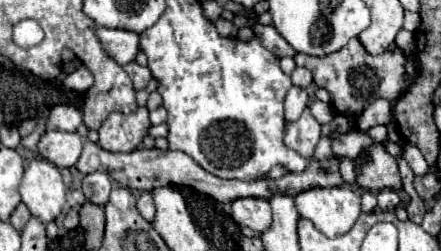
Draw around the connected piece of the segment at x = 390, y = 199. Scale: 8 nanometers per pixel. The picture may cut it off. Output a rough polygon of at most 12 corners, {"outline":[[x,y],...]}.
{"outline":[[394,189],[378,193],[378,207],[394,211],[400,203]]}

